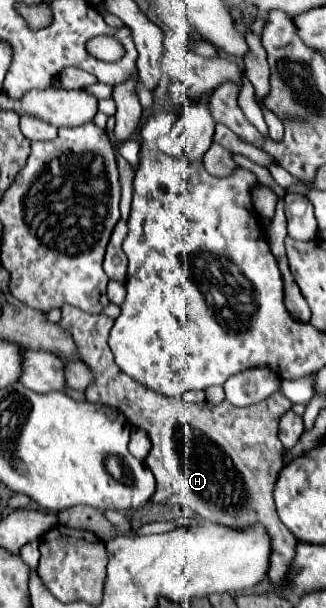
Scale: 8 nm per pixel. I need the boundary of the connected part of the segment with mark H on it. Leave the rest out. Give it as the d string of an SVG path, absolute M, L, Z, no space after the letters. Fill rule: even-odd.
M64 305L60 327L72 333L82 361L96 377L86 391L86 399L122 411L134 427L148 433L152 449L146 457L146 465L156 477L156 493L150 501L160 505L188 505L204 519L230 527L252 525L252 521L264 523L272 537L272 565L268 579L278 587L284 587L298 539L278 519L272 491L282 469L284 453L278 439L278 423L292 403L282 393L274 393L266 401L250 407L234 407L228 401L222 401L220 405L208 401L190 405L176 397L164 397L152 393L152 389L144 389L138 381L132 381L112 361L112 351L108 349L108 329L112 329L112 319L102 313L90 315L72 305Z

